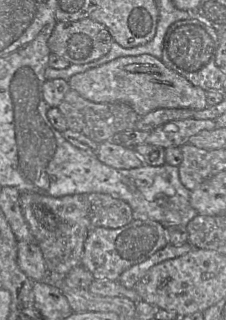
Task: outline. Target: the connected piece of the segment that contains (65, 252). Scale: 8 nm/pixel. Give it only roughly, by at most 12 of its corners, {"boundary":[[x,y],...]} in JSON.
{"boundary":[[20,192],[48,283],[81,265],[97,228],[133,218],[103,193],[51,197]]}

